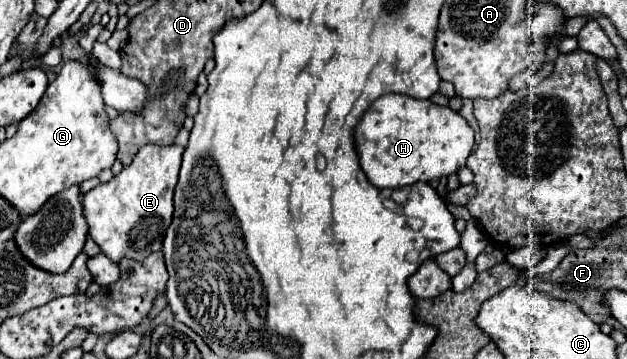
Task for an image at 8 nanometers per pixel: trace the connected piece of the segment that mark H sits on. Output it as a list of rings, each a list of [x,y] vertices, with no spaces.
[[[381,95],[355,127],[355,149],[361,169],[379,189],[399,189],[419,181],[457,173],[473,151],[473,129],[449,107],[409,95]]]

